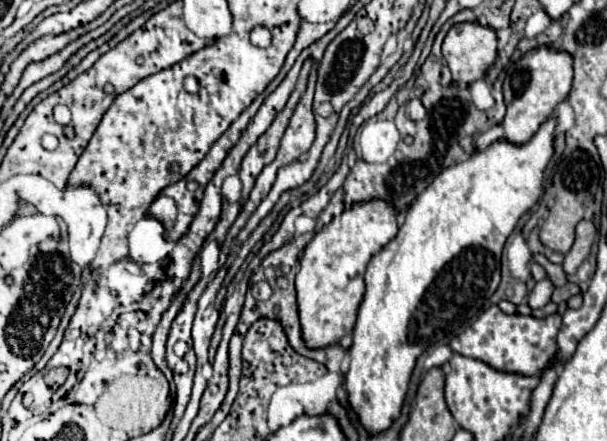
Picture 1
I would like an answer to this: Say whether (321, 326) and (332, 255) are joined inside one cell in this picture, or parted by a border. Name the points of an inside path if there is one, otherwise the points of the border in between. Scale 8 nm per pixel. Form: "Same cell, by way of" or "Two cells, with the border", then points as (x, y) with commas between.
Same cell, by way of (315, 324), (311, 274)

